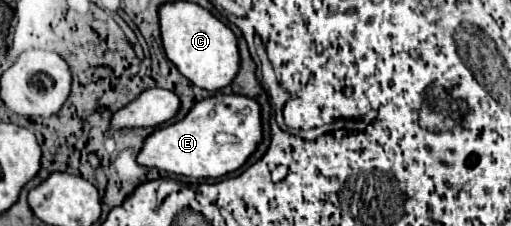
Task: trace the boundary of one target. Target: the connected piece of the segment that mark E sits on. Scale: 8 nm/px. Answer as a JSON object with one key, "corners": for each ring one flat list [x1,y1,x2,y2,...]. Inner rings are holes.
{"corners":[[218,94,202,102,196,102,190,114,166,128,158,128,144,142,138,154,138,164,158,168,178,176,192,178,222,178,236,172,246,160,258,150,262,142,262,118,260,104,248,96],[218,134,232,134,238,138,236,144,218,144]]}

